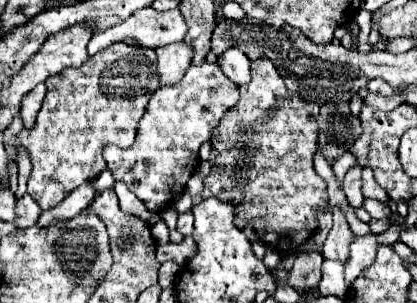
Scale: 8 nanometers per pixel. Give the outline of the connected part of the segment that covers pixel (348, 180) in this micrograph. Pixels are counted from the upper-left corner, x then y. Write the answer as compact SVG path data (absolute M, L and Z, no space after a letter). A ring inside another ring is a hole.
M355 164L347 174L345 174L345 180L343 180L343 190L345 190L345 196L349 200L349 204L353 208L361 208L363 202L365 202L365 196L361 192L361 166Z

